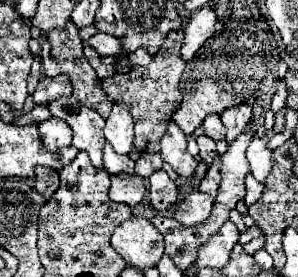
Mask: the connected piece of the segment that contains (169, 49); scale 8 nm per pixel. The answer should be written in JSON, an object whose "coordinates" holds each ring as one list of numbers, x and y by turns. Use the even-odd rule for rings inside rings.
{"coordinates":[[171,31,159,49,157,55,153,55,151,63,147,67,133,67,129,73,103,79,105,93,115,103,125,103,135,119,135,147,139,153,159,153,161,137,167,131,167,125,171,123,171,115,181,105,181,93,179,93,179,79,185,69,185,61,179,53,183,43,183,31]]}

